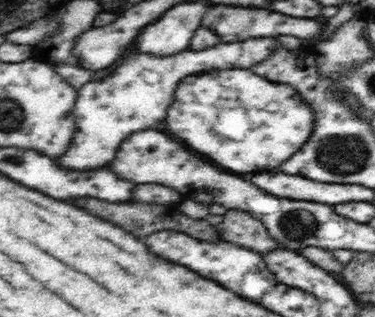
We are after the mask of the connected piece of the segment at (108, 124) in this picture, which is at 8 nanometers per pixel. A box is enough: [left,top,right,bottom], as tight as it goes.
[55,37,281,170]

